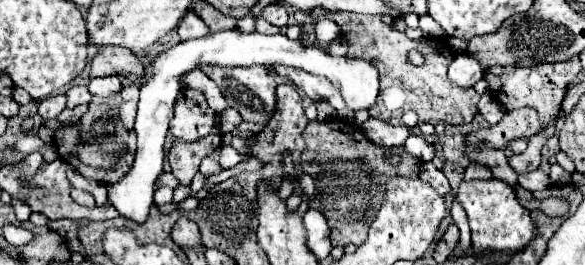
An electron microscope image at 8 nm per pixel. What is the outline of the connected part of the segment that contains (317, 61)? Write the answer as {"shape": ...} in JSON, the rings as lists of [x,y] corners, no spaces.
{"shape":[[[238,29],[232,31],[218,31],[200,39],[182,41],[168,51],[156,55],[150,63],[150,77],[140,87],[140,103],[136,115],[136,135],[138,135],[138,151],[132,169],[124,179],[114,185],[108,185],[108,199],[118,209],[122,217],[134,221],[146,221],[150,207],[154,205],[154,181],[164,171],[164,139],[168,133],[168,123],[172,119],[174,103],[178,91],[182,89],[182,77],[196,67],[202,65],[218,65],[218,67],[252,67],[252,65],[288,65],[300,67],[314,75],[326,75],[334,85],[338,85],[346,107],[350,111],[370,109],[378,97],[378,71],[372,63],[364,59],[346,59],[346,57],[332,57],[326,55],[322,47],[300,45],[298,41],[288,39],[286,35],[262,35],[262,33],[242,33]]]}

